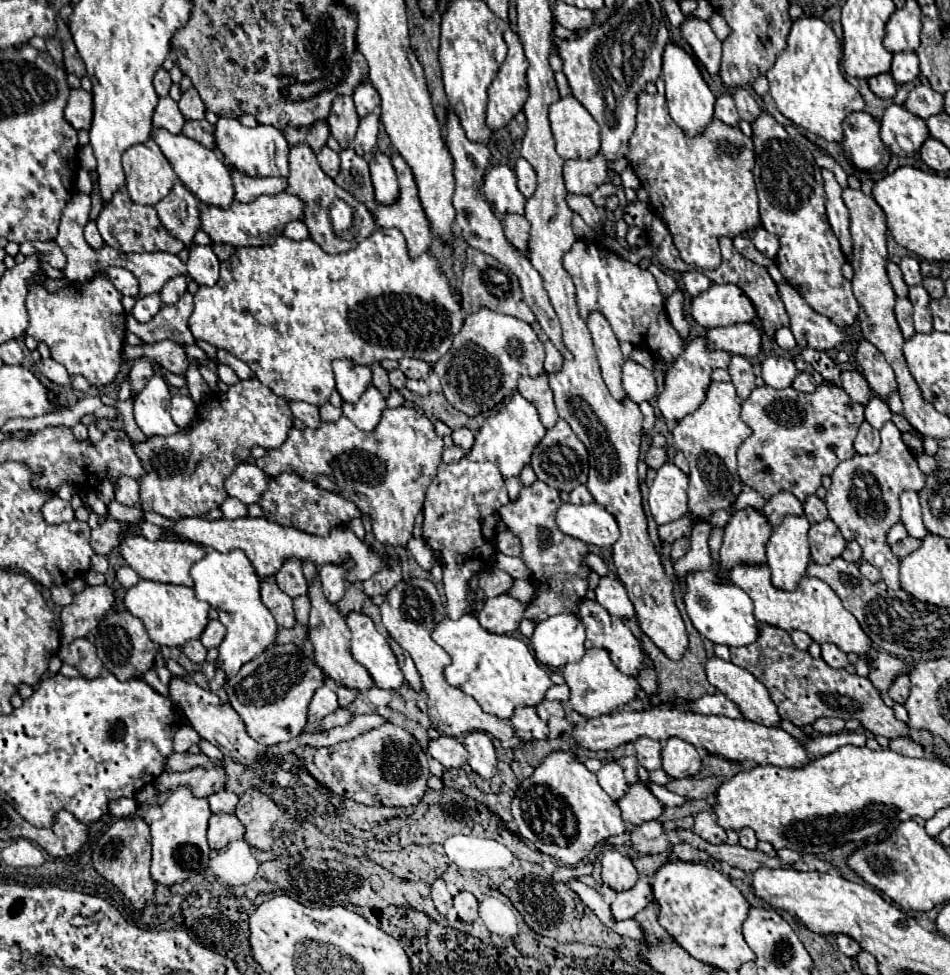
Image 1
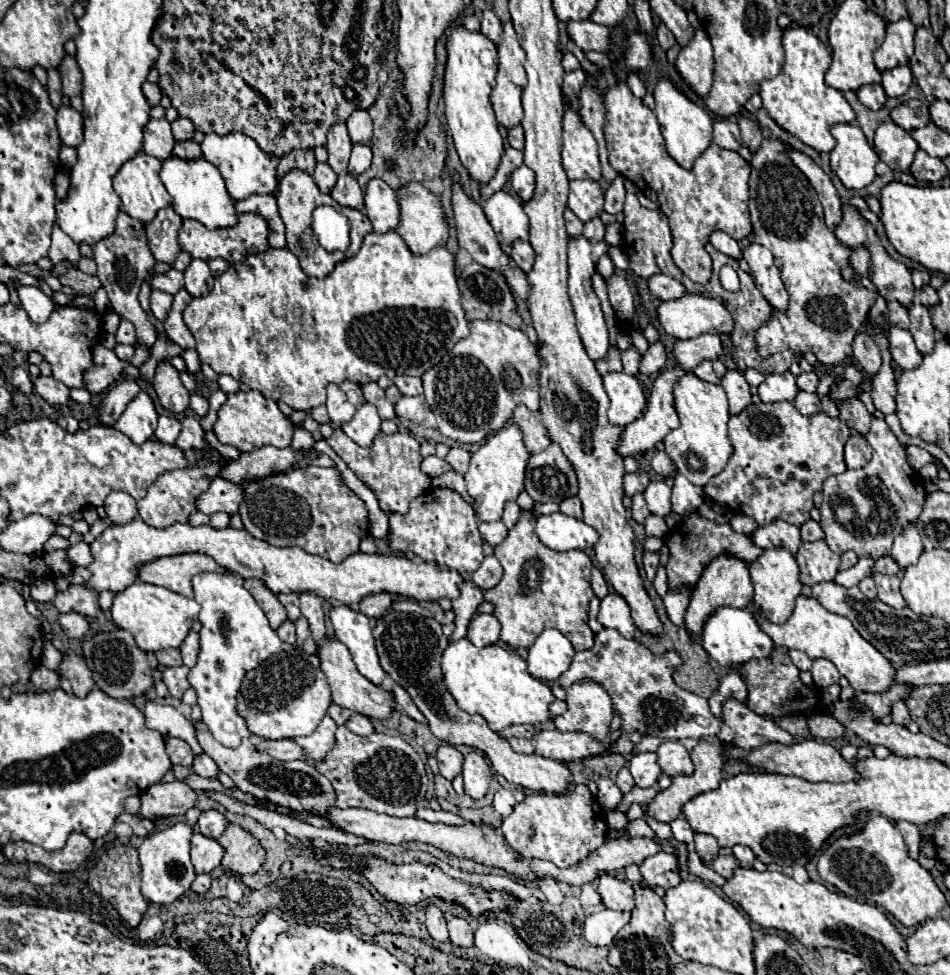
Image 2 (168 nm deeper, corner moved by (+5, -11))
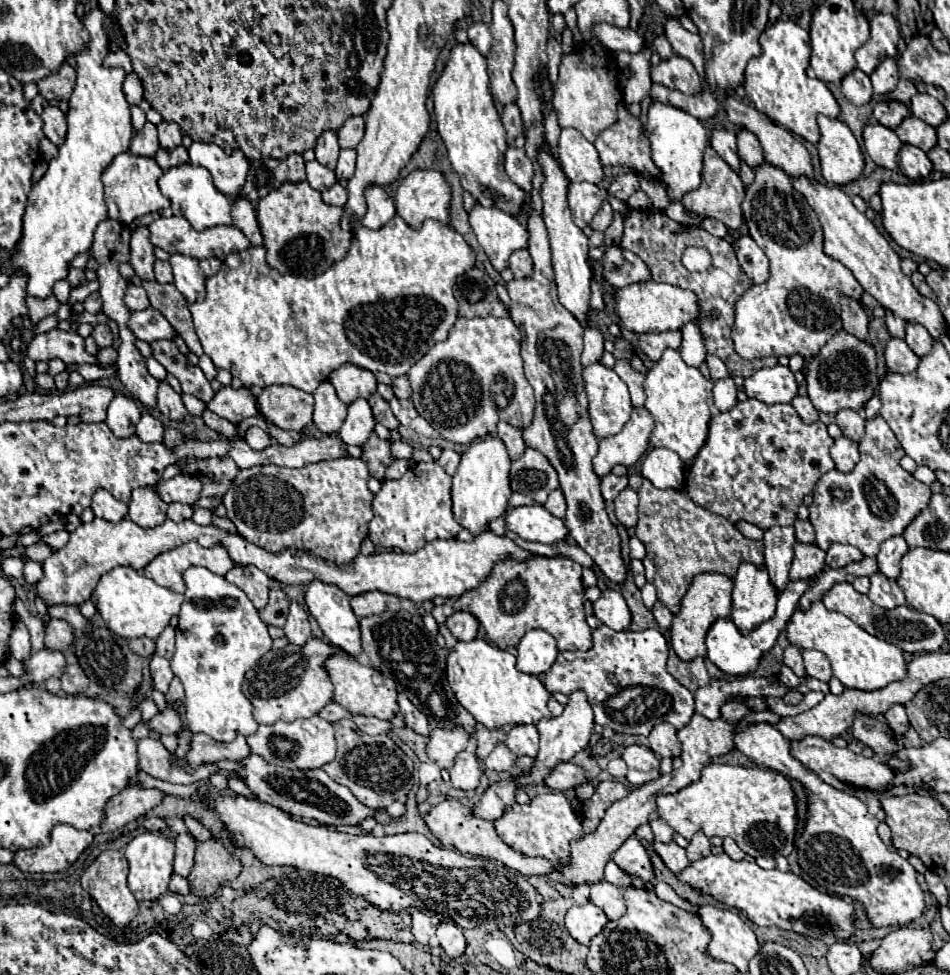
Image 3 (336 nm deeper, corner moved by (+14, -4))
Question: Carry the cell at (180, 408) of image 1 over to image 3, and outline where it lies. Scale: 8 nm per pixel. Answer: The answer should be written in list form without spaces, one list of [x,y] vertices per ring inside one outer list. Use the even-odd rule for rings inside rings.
[[[144,413],[140,423],[136,425],[136,435],[140,441],[144,443],[156,443],[156,441],[162,441],[162,435],[164,435],[164,425],[158,417],[154,417],[152,413]]]

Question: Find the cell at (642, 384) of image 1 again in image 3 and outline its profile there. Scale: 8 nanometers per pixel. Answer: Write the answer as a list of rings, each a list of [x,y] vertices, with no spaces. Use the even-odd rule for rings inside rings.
[[[594,363],[590,367],[584,367],[582,379],[584,379],[586,395],[588,395],[590,423],[592,423],[592,429],[594,429],[594,435],[598,437],[598,441],[620,433],[632,413],[632,403],[630,403],[630,393],[628,393],[626,383],[614,373],[614,369],[604,367],[602,363]]]

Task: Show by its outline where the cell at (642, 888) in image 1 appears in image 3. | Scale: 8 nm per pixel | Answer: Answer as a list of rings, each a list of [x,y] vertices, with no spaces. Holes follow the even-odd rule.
[[[592,903],[570,907],[566,913],[566,929],[582,945],[588,945],[590,939],[598,935],[606,923],[606,913],[602,913],[602,909]]]

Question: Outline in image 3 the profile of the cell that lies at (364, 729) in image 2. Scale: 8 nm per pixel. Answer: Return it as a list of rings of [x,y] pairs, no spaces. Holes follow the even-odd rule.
[[[354,715],[352,721],[358,725],[360,731],[364,731],[368,735],[382,735],[382,733],[390,733],[392,731],[392,721],[382,721],[382,719],[376,719],[376,717]]]

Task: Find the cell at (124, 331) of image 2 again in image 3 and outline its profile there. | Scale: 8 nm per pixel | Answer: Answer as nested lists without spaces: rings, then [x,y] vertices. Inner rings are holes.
[[[96,325],[96,327],[92,329],[92,337],[94,337],[94,341],[96,341],[96,345],[98,345],[100,349],[112,345],[112,333],[110,333],[110,329],[108,329],[106,325]]]

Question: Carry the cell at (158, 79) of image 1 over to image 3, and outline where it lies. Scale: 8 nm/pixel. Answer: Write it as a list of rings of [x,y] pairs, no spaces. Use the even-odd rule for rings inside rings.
[[[128,73],[128,75],[126,75],[126,81],[124,81],[124,85],[122,85],[122,91],[124,91],[126,101],[128,101],[130,105],[140,105],[140,101],[144,99],[144,97],[142,97],[142,95],[144,95],[144,89],[142,89],[142,83],[140,83],[140,79],[138,79],[136,73]]]

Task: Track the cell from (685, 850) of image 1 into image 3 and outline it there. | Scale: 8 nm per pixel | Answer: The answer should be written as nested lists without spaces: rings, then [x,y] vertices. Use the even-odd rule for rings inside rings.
[[[628,837],[614,853],[612,853],[612,861],[624,869],[626,873],[638,875],[644,881],[652,881],[654,879],[654,871],[648,859],[646,849],[640,845],[640,841],[636,837]]]

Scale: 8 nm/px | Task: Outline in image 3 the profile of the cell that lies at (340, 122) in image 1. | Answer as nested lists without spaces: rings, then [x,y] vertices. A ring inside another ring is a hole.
[[[324,131],[314,147],[314,153],[316,153],[316,161],[334,169],[336,167],[336,161],[338,161],[338,153],[340,153],[340,147],[338,147],[338,137],[334,131]]]

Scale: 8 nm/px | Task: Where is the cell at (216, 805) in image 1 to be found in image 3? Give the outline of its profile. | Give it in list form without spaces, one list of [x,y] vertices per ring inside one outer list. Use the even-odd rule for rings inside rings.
[[[184,817],[184,823],[186,823],[186,827],[188,827],[188,833],[196,839],[196,841],[208,841],[210,837],[212,837],[212,833],[206,829],[206,827],[202,827],[196,819],[192,819],[192,817]]]

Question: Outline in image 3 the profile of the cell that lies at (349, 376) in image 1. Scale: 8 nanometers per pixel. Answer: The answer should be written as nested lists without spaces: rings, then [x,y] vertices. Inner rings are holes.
[[[324,381],[314,391],[314,425],[320,433],[334,435],[342,427],[342,421],[346,419],[346,405],[336,397],[334,387]]]

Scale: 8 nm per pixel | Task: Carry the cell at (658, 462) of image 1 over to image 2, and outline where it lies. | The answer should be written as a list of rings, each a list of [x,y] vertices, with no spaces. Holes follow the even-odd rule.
[[[637,470],[637,472],[631,472],[625,476],[625,494],[627,496],[633,496],[637,492],[643,492],[649,484],[649,472],[645,470]]]

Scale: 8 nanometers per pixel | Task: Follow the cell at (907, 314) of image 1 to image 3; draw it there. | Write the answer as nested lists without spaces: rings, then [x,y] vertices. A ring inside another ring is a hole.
[[[890,339],[884,355],[886,355],[886,365],[894,373],[912,373],[918,369],[920,363],[920,357],[902,339]]]

